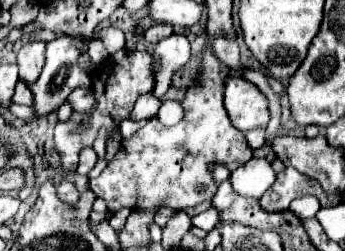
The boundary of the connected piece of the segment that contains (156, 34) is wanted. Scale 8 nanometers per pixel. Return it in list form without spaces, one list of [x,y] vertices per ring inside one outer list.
[[[154,24],[154,26],[150,26],[150,28],[144,32],[144,38],[146,38],[148,42],[156,44],[156,42],[168,38],[170,34],[172,34],[172,26],[170,26],[170,24]]]

